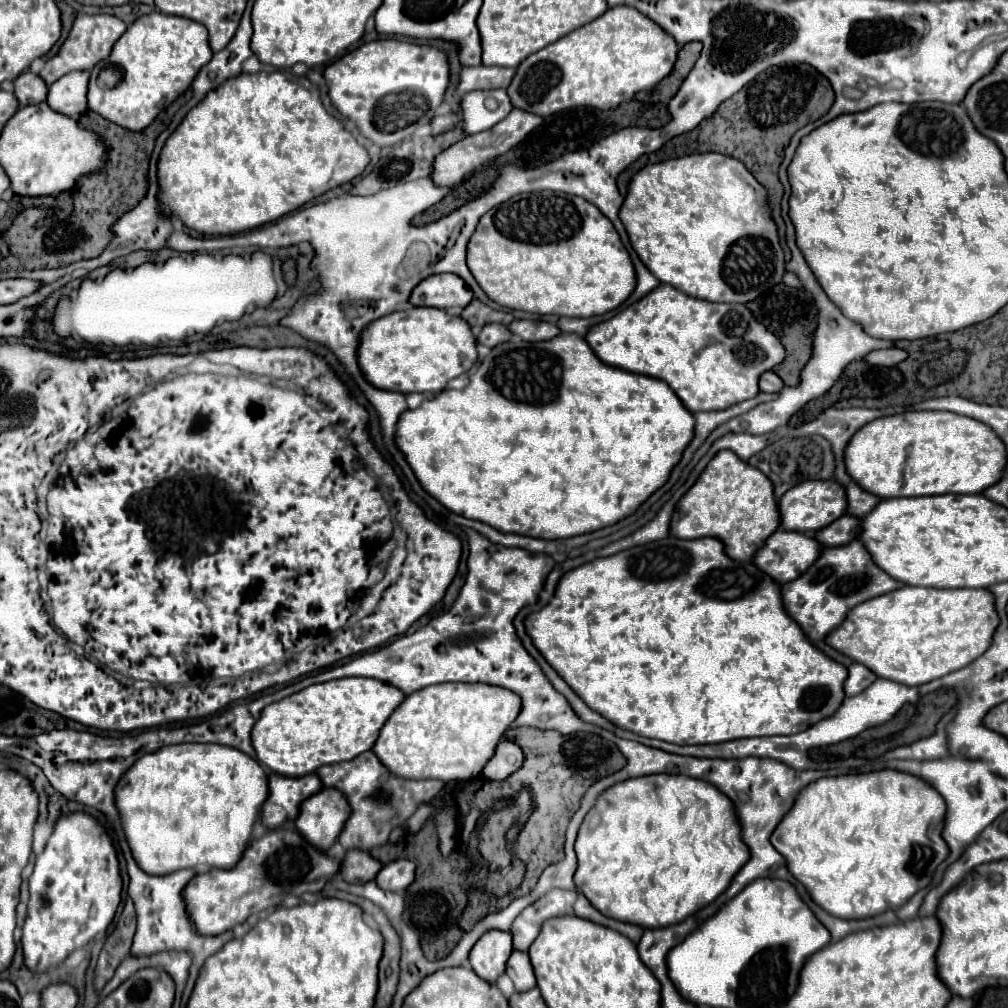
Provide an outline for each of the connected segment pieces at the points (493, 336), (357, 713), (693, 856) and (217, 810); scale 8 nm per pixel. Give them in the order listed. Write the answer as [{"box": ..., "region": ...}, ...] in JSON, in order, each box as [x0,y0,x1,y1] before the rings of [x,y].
[{"box":[478,324,512,348],"region":[[[488,324],[478,334],[478,342],[484,344],[484,346],[488,346],[488,348],[494,348],[494,346],[498,346],[502,342],[508,342],[510,338],[512,338],[512,332],[504,324]]]},{"box":[252,678,404,774],"region":[[[340,678],[308,686],[262,710],[252,730],[252,744],[258,760],[276,774],[314,774],[320,766],[352,760],[370,750],[380,728],[404,698],[400,688],[376,678]]]},{"box":[576,774,750,928],"region":[[[652,774],[610,786],[586,814],[576,838],[576,888],[604,916],[660,928],[714,902],[750,860],[734,802],[710,782]]]},{"box":[116,744,268,874],"region":[[[174,744],[142,756],[118,782],[116,804],[126,840],[138,866],[148,874],[172,874],[182,868],[208,864],[232,868],[248,848],[254,822],[268,798],[268,774],[258,760],[220,744]]]}]

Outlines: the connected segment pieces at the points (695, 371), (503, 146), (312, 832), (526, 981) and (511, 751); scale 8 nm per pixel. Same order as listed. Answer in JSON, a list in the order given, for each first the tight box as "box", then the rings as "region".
[{"box":[586,284,786,412],"region":[[[666,284],[658,286],[640,302],[628,306],[608,322],[592,326],[586,334],[586,340],[602,362],[630,370],[634,374],[664,380],[690,412],[726,410],[738,402],[754,398],[760,392],[760,376],[786,358],[786,350],[780,338],[772,334],[762,322],[758,322],[744,304],[704,302],[690,298],[678,288]]]},{"box":[432,108,544,186],"region":[[[514,108],[502,122],[494,124],[494,128],[478,132],[478,134],[470,134],[464,140],[460,140],[458,144],[450,146],[446,152],[442,152],[442,156],[438,156],[438,160],[434,162],[434,176],[432,176],[434,182],[438,186],[456,186],[456,184],[460,184],[466,174],[480,168],[484,162],[506,154],[510,148],[520,144],[530,132],[534,132],[542,122],[544,122],[542,116],[536,116],[532,112]]]},{"box":[296,788,350,852],"region":[[[322,788],[302,804],[302,812],[296,820],[296,828],[324,852],[336,842],[350,816],[350,804],[346,796],[336,788]]]},{"box":[506,952,536,992],"region":[[[512,952],[506,966],[506,974],[512,978],[516,992],[526,992],[536,986],[534,970],[526,952]]]},{"box":[482,740,524,780],"region":[[[502,740],[496,748],[496,756],[490,758],[486,768],[482,770],[484,778],[488,780],[504,780],[514,774],[524,764],[524,752],[518,744]]]}]

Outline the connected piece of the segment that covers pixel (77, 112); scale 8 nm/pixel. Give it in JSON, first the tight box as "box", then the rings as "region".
{"box":[46,70,90,120],"region":[[[74,70],[74,72],[62,76],[60,80],[56,80],[50,86],[50,92],[46,98],[50,108],[78,120],[78,116],[82,116],[82,112],[88,110],[88,100],[86,100],[88,78],[90,78],[88,70],[84,70],[84,72]]]}

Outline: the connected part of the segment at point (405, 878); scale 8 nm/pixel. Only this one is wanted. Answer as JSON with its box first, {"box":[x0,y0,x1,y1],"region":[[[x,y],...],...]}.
{"box":[376,860,414,892],"region":[[[396,860],[390,862],[378,872],[376,884],[386,892],[404,892],[414,880],[414,862],[410,860]]]}

